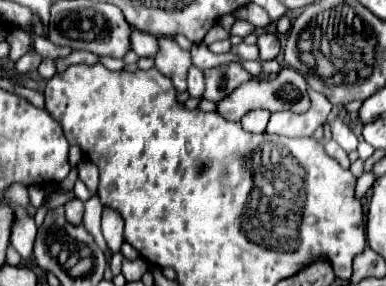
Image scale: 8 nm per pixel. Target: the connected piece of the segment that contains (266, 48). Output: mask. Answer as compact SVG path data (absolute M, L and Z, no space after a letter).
M264 32L258 36L258 48L260 48L260 62L274 60L280 52L280 40L272 32Z

